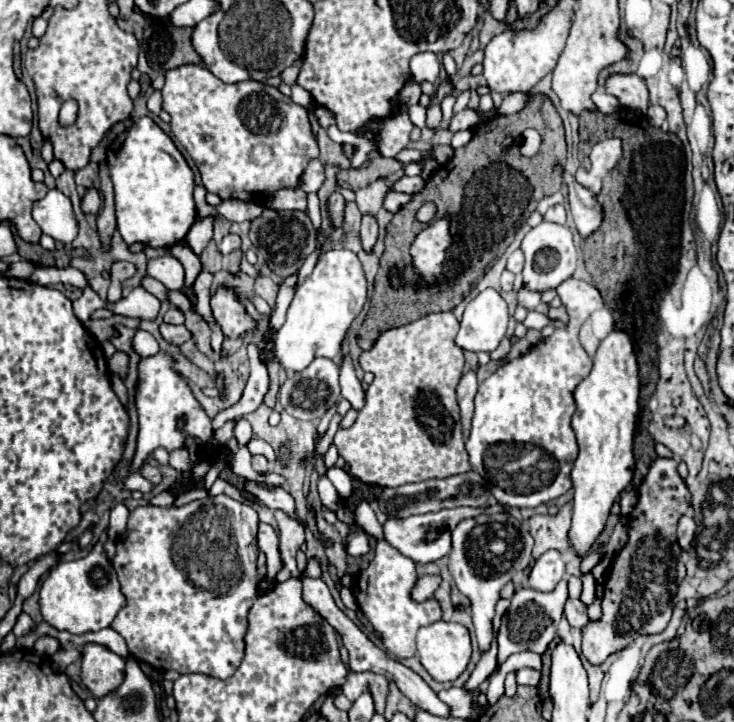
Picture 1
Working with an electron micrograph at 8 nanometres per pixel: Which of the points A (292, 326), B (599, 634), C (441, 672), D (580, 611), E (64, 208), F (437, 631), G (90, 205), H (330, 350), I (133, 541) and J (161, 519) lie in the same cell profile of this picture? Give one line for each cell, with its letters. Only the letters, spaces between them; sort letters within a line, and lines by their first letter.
A H
B
C F
D
E
G
I J

